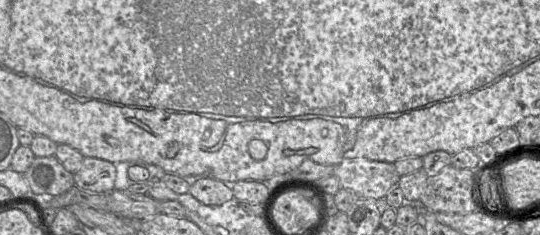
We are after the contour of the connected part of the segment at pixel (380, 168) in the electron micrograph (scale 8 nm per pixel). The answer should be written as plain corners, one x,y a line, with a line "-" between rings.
348,159
334,166
333,175
341,188
352,192
358,199
384,199
400,176
392,163
368,159

